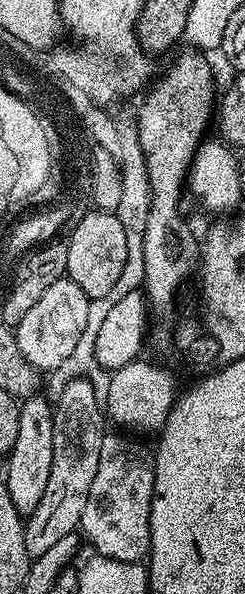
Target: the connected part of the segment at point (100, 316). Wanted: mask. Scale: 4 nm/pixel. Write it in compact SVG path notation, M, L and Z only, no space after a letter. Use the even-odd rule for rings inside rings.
M127 109L114 110L117 132L121 138L121 155L117 158L120 168L123 171L121 179L121 203L117 203L115 212L121 219L121 227L125 227L125 244L127 254L125 255L125 268L121 271L121 276L117 278L117 283L109 290L109 295L96 297L89 303L89 316L85 319L85 331L81 331L81 339L77 339L77 347L73 347L73 352L61 367L50 370L51 382L46 382L45 389L52 398L57 399L61 391L70 381L82 379L89 382L97 399L106 402L109 395L109 387L113 384L112 374L107 368L99 364L97 359L97 337L104 326L104 320L109 315L109 310L114 307L120 299L125 299L125 295L142 290L145 279L145 225L149 223L149 205L151 203L151 188L149 187L149 175L145 167L145 155L141 151L139 142L139 123L134 112Z

